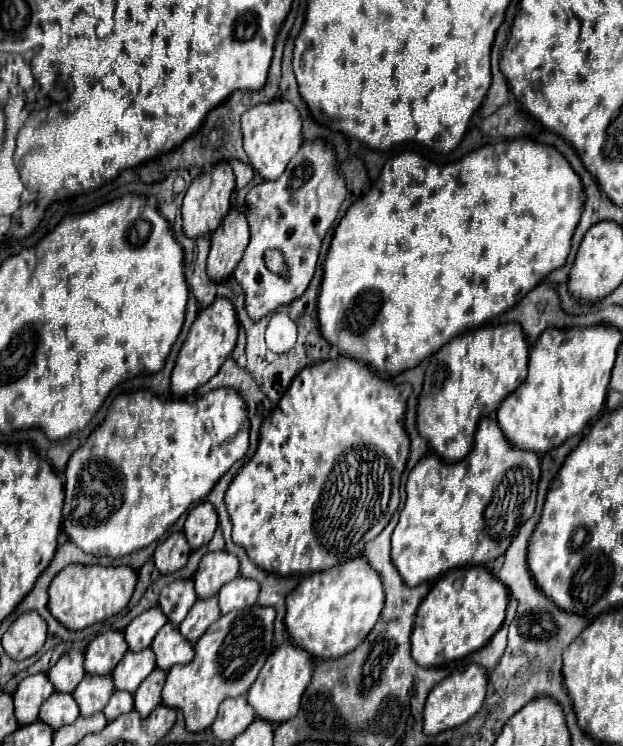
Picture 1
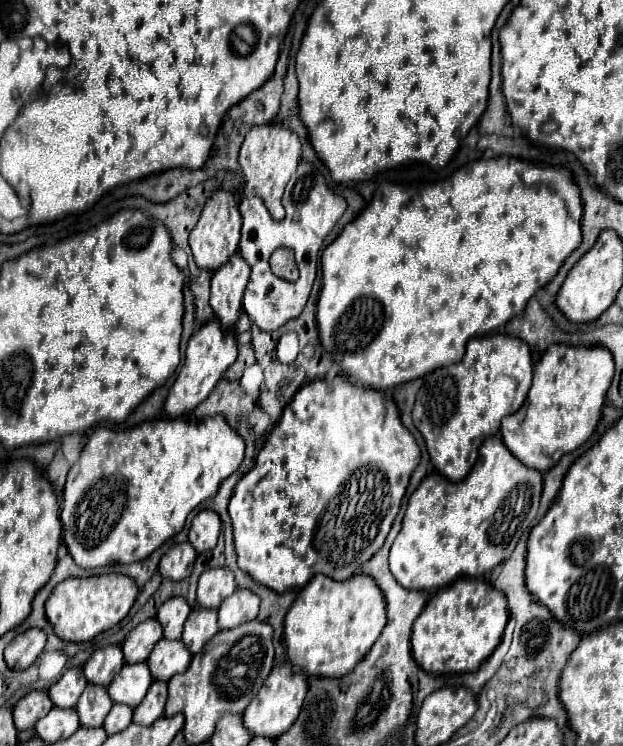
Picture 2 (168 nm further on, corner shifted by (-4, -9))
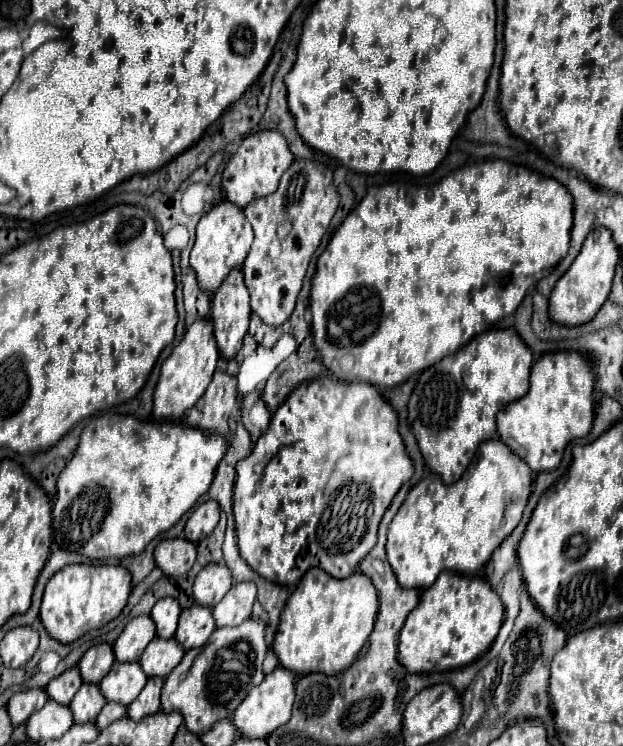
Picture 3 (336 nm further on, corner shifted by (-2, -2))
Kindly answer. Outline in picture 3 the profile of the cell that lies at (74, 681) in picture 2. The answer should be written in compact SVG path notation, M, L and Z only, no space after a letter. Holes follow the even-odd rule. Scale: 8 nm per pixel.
M70 668L70 670L62 672L60 676L56 676L46 686L46 694L50 700L66 706L66 704L70 704L70 700L74 698L74 694L78 692L80 686L82 686L82 678L80 678L78 668Z

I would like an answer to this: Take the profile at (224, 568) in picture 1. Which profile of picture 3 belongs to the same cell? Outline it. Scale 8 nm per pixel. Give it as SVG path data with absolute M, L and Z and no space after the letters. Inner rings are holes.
M208 564L194 582L194 598L198 604L214 608L232 588L232 574L224 564Z

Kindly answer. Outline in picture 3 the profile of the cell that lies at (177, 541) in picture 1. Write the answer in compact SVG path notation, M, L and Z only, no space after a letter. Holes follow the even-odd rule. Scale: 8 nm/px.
M168 538L154 548L154 558L156 558L156 566L166 576L176 578L192 568L196 560L196 544L186 538Z

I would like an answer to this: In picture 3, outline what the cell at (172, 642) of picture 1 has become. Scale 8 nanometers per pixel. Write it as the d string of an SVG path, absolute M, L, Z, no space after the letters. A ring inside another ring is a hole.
M154 638L142 658L140 658L140 666L146 672L146 676L160 676L166 678L182 660L184 650L180 648L180 644L176 644L174 638L164 640L164 638Z

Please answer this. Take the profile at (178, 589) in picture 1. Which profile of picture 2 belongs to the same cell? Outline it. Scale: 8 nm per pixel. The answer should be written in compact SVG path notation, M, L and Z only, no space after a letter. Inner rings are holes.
M170 597L160 609L156 619L162 623L164 627L164 637L166 639L180 639L182 637L182 629L184 629L184 621L188 619L192 607L186 603L186 599L182 597Z

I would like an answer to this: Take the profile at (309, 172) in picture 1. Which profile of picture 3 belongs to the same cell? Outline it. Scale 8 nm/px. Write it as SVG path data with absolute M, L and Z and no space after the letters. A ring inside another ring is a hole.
M294 160L272 196L252 200L252 204L244 208L254 228L254 244L242 266L242 274L250 290L252 312L266 324L282 326L290 318L308 262L328 230L338 202L340 194L328 166L310 160Z

